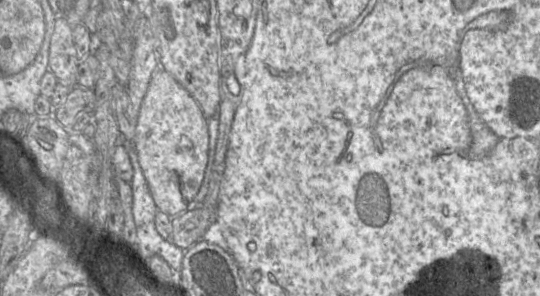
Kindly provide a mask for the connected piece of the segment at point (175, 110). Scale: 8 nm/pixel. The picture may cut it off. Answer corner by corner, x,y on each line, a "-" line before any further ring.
161,67
153,74
140,106
133,147
158,210
173,218
190,209
203,182
208,163
207,119
188,91

